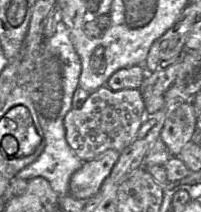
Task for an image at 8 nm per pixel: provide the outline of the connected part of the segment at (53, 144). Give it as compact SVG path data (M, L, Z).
M59 22L53 35L42 42L29 83L29 96L44 133L45 148L34 162L16 175L16 178L24 180L43 177L58 196L69 194L70 178L83 164L67 143L64 127L65 115L72 108L72 98L79 87L80 73L81 61L70 40L70 31L63 22Z

